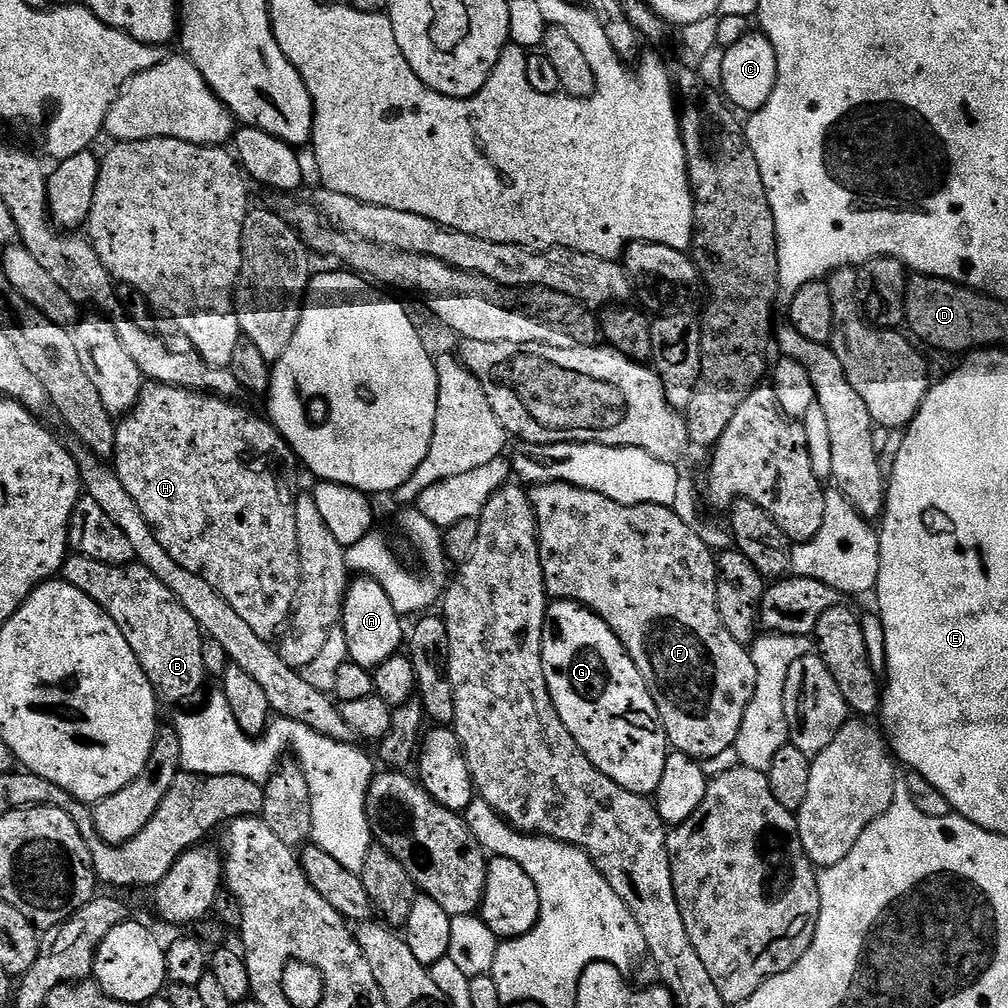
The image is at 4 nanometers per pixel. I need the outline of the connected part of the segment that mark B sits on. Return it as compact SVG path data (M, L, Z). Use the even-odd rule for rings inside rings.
M75 554L64 561L62 578L70 586L82 590L122 630L122 638L130 642L130 650L134 650L134 658L142 666L146 678L152 684L157 697L168 704L180 704L188 700L206 681L204 663L202 662L202 646L206 639L200 631L198 622L190 618L186 606L138 563L110 566L102 562L94 562L94 558L86 558Z

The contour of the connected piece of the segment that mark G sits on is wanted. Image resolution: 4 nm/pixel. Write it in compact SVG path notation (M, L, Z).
M572 600L549 603L542 630L542 670L546 674L546 686L558 710L558 718L562 718L566 730L570 730L586 758L590 758L606 778L618 782L620 788L651 797L662 782L670 753L668 735L664 733L652 691L646 686L642 674L638 674L638 666L634 666L630 654L626 654L622 642L618 642L614 630L610 630L598 614Z

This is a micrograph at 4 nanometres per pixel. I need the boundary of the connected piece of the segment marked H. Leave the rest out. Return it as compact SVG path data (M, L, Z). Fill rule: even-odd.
M155 382L145 383L140 389L140 396L136 399L136 405L132 407L132 411L116 425L114 467L118 478L122 478L122 486L126 486L130 498L138 502L138 510L142 510L146 522L150 522L166 554L170 554L170 558L174 558L178 566L186 566L190 574L198 574L206 578L206 582L210 582L210 586L214 586L214 590L218 590L218 594L222 594L222 598L226 598L226 602L230 602L230 606L234 606L238 615L254 629L254 634L258 634L258 638L272 642L285 631L296 607L296 597L300 595L300 551L298 550L298 518L296 517L298 461L295 452L284 441L279 429L267 419L259 420L254 413L247 412L246 409L239 408L238 405L232 403L236 402L206 392L192 392L188 388L175 388Z

